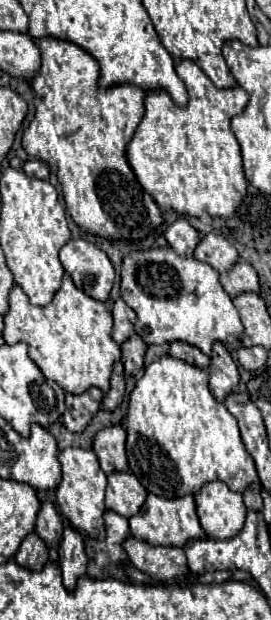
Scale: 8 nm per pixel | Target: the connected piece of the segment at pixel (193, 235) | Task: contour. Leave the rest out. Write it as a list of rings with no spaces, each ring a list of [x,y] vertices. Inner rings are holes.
[[[177,218],[167,230],[165,230],[165,238],[169,242],[169,246],[179,254],[179,256],[193,256],[195,246],[199,244],[199,232],[185,220],[185,218]]]

